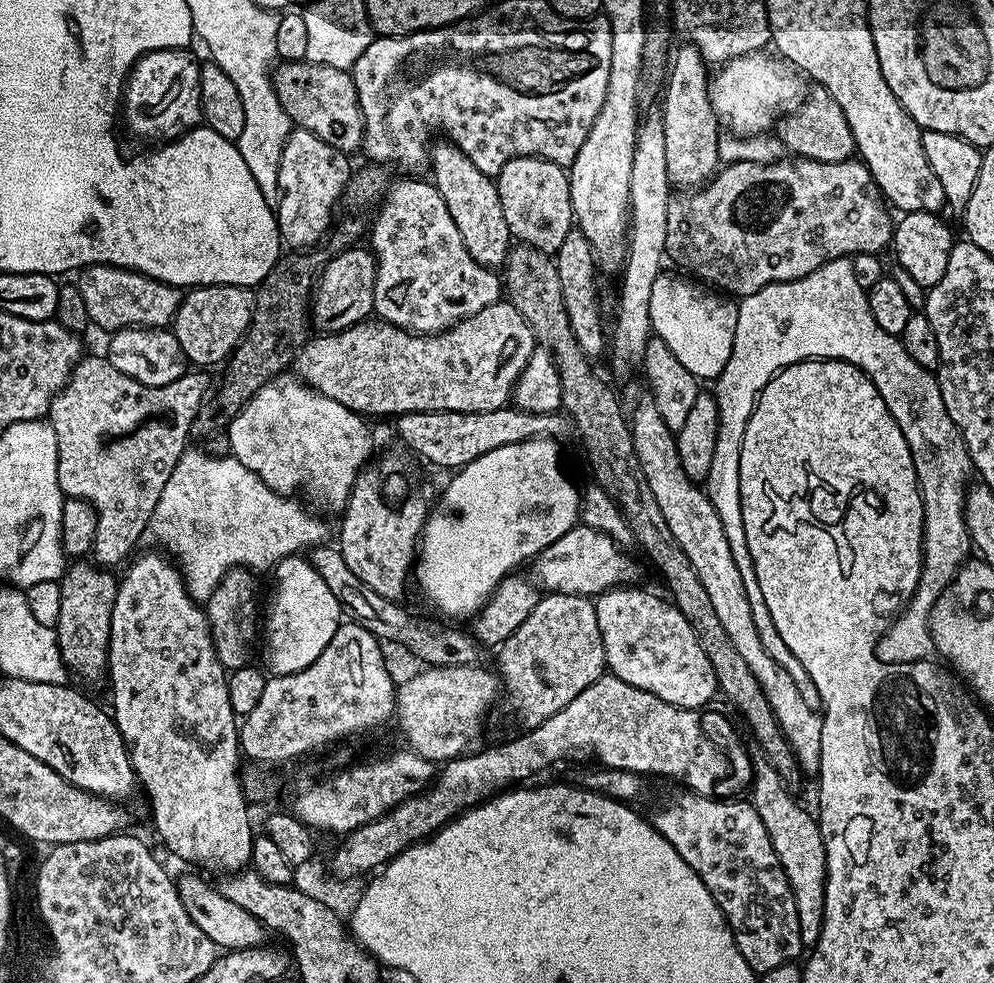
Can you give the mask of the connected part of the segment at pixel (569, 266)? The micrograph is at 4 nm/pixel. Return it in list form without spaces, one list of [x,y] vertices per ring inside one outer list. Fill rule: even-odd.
[[[573,226],[570,234],[558,246],[554,253],[554,259],[558,266],[558,278],[562,285],[562,298],[566,302],[566,318],[570,318],[570,330],[574,330],[574,338],[578,338],[578,346],[582,346],[582,354],[590,358],[605,355],[610,340],[606,335],[606,324],[600,321],[600,302],[596,298],[596,272],[598,273],[598,261],[592,254],[592,247],[582,234],[582,230]]]

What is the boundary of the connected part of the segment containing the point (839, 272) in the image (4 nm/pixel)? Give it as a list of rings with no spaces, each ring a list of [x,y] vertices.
[[[841,258],[839,260],[828,260],[820,268],[814,270],[810,274],[806,274],[797,280],[787,280],[781,284],[771,284],[762,290],[758,290],[754,294],[743,297],[739,301],[737,329],[734,331],[733,349],[730,350],[730,358],[725,362],[724,368],[719,376],[715,378],[714,395],[718,402],[718,418],[720,419],[721,431],[718,438],[718,446],[714,454],[714,462],[710,466],[710,474],[706,481],[706,491],[710,502],[714,506],[714,510],[718,510],[718,518],[722,518],[722,526],[726,530],[726,542],[730,542],[730,550],[734,554],[734,562],[738,565],[738,570],[742,573],[742,582],[746,585],[746,598],[750,598],[750,610],[754,614],[754,626],[758,630],[758,638],[762,638],[762,646],[770,658],[774,658],[774,662],[778,662],[778,666],[782,666],[782,670],[786,670],[786,674],[790,674],[790,678],[794,678],[794,686],[798,686],[798,694],[802,694],[802,698],[806,698],[809,702],[819,701],[820,695],[814,686],[814,682],[810,678],[808,671],[802,667],[796,660],[794,654],[790,652],[786,646],[786,642],[782,640],[778,634],[778,630],[774,626],[774,618],[770,618],[770,610],[766,610],[766,598],[762,598],[762,590],[758,586],[758,578],[754,574],[754,562],[750,558],[750,546],[746,546],[746,526],[742,522],[742,498],[740,497],[740,449],[734,443],[734,436],[728,433],[728,428],[736,428],[743,430],[746,422],[750,422],[750,414],[756,409],[756,399],[760,396],[760,392],[772,380],[772,377],[780,371],[781,368],[788,368],[792,364],[796,364],[799,360],[844,360],[847,364],[853,364],[856,368],[861,368],[863,372],[874,382],[874,386],[880,389],[882,398],[886,402],[886,408],[890,410],[890,414],[894,414],[894,422],[898,422],[898,430],[902,430],[902,438],[906,438],[906,446],[910,446],[910,454],[914,458],[914,470],[916,477],[920,483],[920,497],[922,498],[922,506],[924,507],[924,557],[920,565],[920,577],[912,597],[908,599],[908,603],[901,607],[897,617],[893,620],[883,634],[880,636],[878,645],[878,655],[885,662],[905,662],[912,664],[915,660],[927,660],[933,655],[932,635],[930,634],[930,610],[934,610],[934,602],[938,602],[938,594],[942,594],[942,590],[946,590],[946,586],[956,577],[956,571],[960,569],[960,565],[970,556],[970,541],[968,539],[968,527],[964,521],[964,497],[970,487],[970,479],[968,475],[973,475],[972,459],[968,457],[968,447],[962,438],[962,434],[958,430],[958,426],[954,426],[954,418],[950,418],[950,414],[946,414],[946,402],[942,402],[942,390],[940,389],[940,381],[929,369],[918,366],[918,362],[914,362],[914,358],[910,358],[910,354],[906,354],[904,347],[900,345],[899,339],[890,334],[886,334],[886,330],[882,330],[882,326],[878,326],[878,322],[874,322],[874,314],[870,314],[870,306],[868,305],[868,293],[862,286],[858,286],[858,282],[854,282],[854,270],[852,269],[851,259]]]

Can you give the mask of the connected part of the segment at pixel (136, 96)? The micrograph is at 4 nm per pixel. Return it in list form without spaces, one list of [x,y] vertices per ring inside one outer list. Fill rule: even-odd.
[[[184,50],[148,52],[128,73],[122,93],[122,120],[136,136],[145,136],[152,142],[178,140],[185,132],[201,123],[200,115],[200,64],[188,57]]]

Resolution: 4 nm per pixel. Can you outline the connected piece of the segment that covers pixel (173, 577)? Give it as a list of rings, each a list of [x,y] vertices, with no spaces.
[[[156,552],[137,555],[116,590],[106,669],[107,679],[112,679],[110,712],[128,748],[137,781],[148,791],[152,820],[165,846],[180,860],[231,874],[249,867],[254,839],[242,783],[238,715],[231,708],[228,676],[212,641],[207,611],[188,593],[179,567]]]

